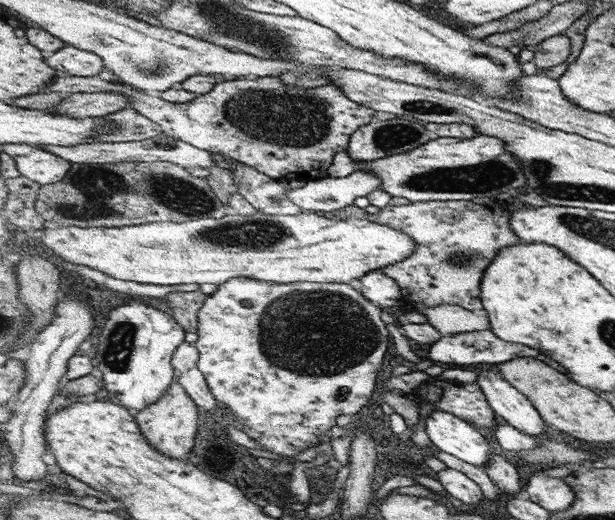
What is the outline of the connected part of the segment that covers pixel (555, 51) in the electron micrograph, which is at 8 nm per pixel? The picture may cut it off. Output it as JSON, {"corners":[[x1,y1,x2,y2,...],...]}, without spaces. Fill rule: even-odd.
{"corners":[[565,33,548,37,534,46,536,48,532,61,535,63,539,74,567,61,571,52,571,42]]}

